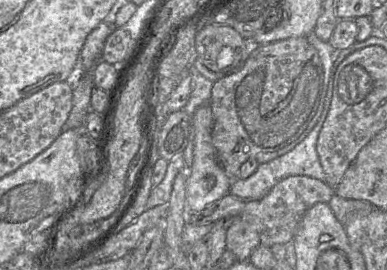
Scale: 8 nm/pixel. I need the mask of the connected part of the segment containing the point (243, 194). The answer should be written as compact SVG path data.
M353 45L350 47L340 50L339 55L337 56L335 62L333 63L330 77L328 80L327 90L326 90L326 97L324 102L323 111L314 126L314 128L309 132L309 134L300 142L298 143L291 151L288 153L277 157L269 162L259 164L256 171L246 179L233 179L232 184L229 189L229 194L234 196L240 197L244 200L259 200L263 198L279 181L295 175L304 175L309 176L312 178L319 179L321 181L325 180L325 173L323 171L322 165L319 160L319 156L317 153L317 141L319 137L319 133L322 129L324 121L328 115L331 99L333 96L333 81L336 69L340 65L340 63L350 54L353 53Z

